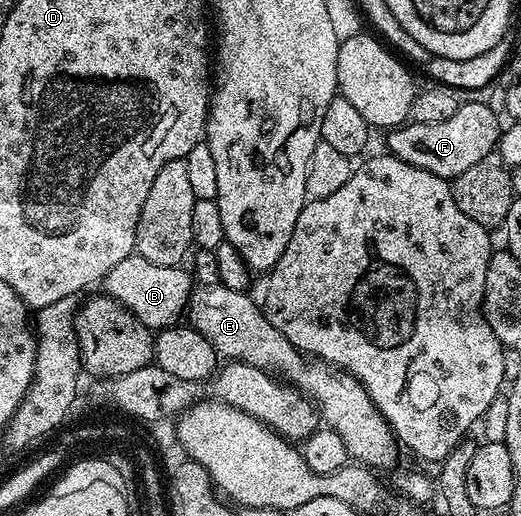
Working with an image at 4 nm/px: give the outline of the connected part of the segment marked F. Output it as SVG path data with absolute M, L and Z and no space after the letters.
M484 101L461 102L458 113L446 121L430 125L411 121L387 132L387 154L400 158L410 165L418 166L442 179L455 181L462 173L479 168L488 154L497 150L502 134L501 116L489 109Z

